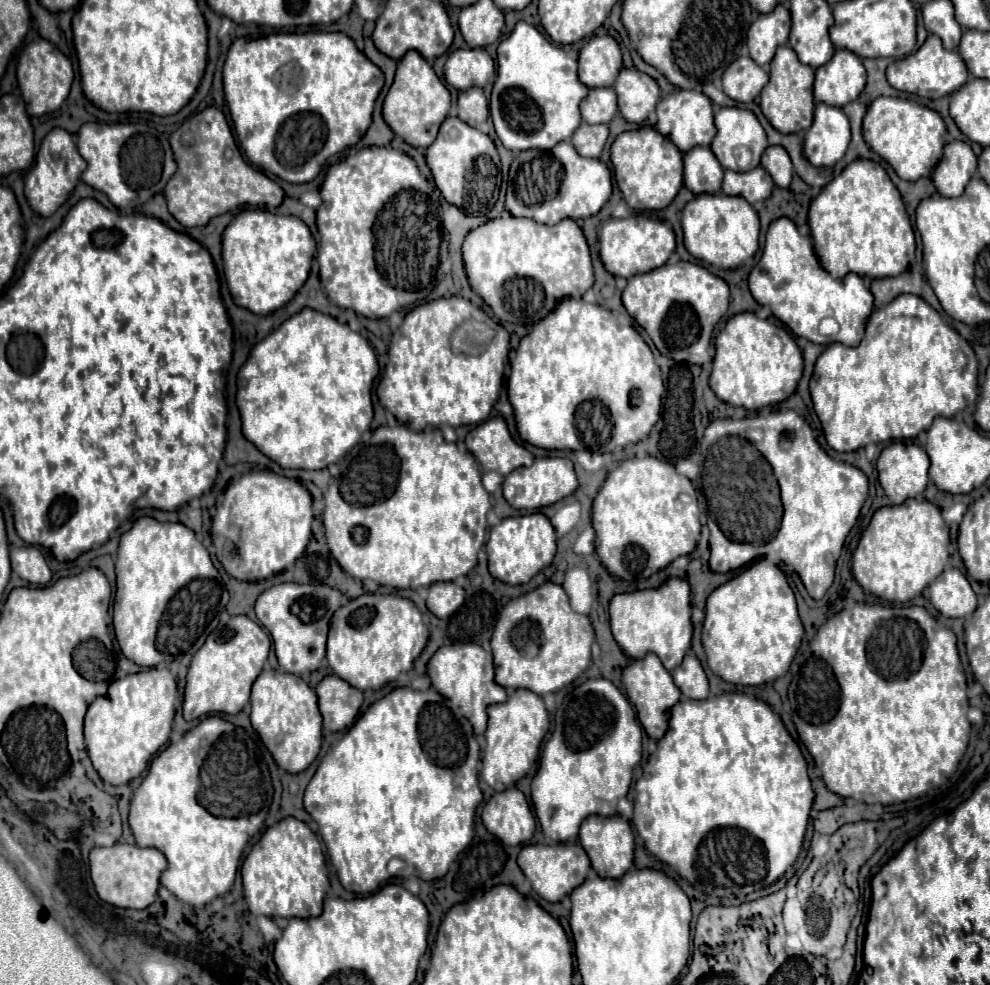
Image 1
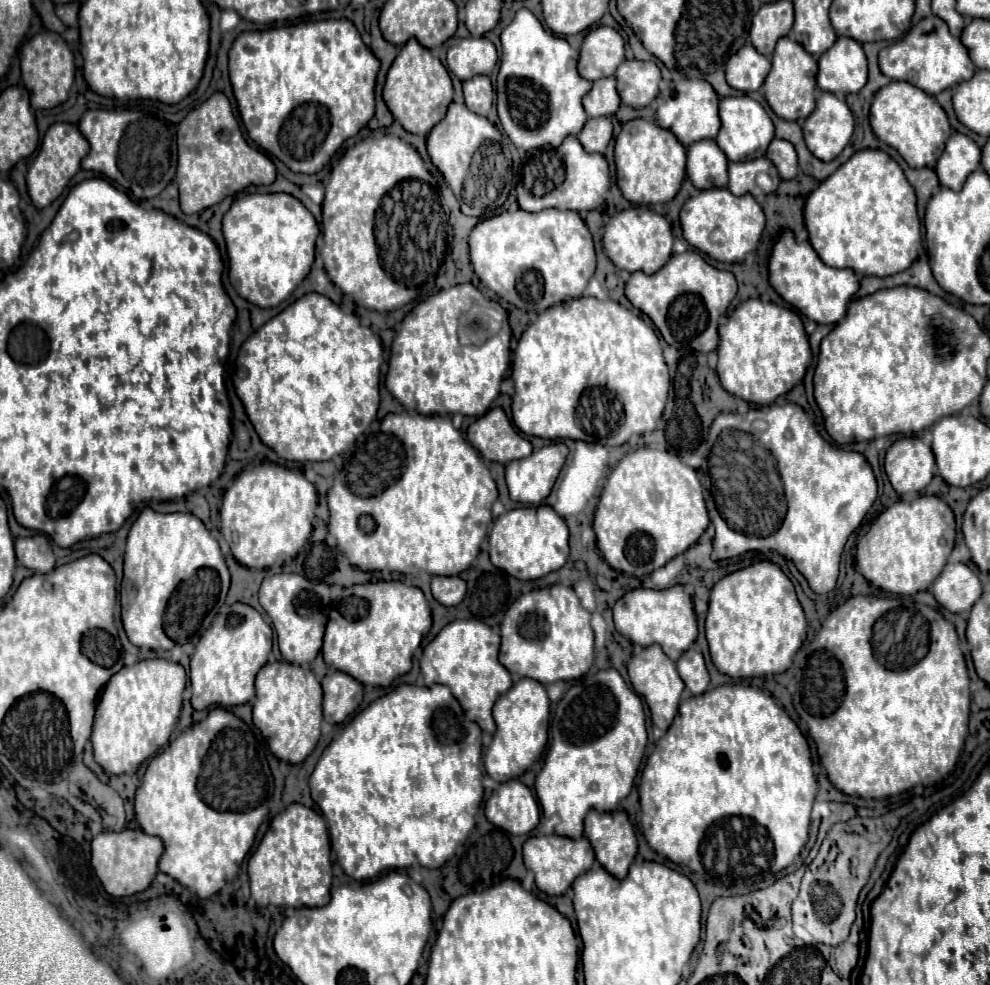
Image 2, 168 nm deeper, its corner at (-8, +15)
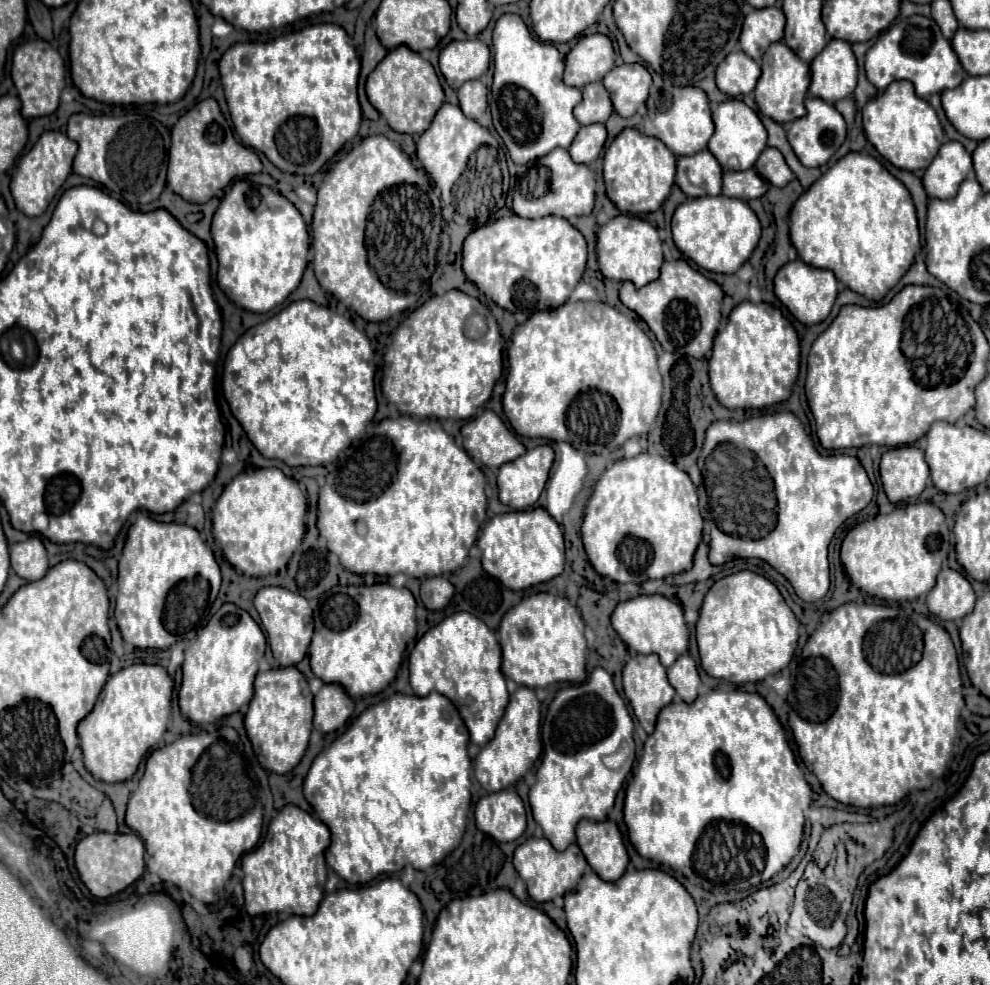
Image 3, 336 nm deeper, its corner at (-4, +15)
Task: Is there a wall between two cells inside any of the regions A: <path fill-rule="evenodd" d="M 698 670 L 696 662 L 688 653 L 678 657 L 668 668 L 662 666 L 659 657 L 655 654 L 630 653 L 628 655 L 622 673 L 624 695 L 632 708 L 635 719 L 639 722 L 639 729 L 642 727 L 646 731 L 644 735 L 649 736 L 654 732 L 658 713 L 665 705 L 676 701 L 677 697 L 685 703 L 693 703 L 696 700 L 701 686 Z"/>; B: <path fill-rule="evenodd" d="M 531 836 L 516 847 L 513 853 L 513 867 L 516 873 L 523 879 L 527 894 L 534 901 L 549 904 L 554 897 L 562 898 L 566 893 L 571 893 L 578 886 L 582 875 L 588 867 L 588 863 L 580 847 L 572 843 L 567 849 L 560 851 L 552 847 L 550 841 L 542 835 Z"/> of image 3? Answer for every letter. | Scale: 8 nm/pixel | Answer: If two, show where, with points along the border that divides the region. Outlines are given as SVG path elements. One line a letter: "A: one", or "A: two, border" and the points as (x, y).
A: two, border (667, 668), (666, 678), (676, 697)
B: one

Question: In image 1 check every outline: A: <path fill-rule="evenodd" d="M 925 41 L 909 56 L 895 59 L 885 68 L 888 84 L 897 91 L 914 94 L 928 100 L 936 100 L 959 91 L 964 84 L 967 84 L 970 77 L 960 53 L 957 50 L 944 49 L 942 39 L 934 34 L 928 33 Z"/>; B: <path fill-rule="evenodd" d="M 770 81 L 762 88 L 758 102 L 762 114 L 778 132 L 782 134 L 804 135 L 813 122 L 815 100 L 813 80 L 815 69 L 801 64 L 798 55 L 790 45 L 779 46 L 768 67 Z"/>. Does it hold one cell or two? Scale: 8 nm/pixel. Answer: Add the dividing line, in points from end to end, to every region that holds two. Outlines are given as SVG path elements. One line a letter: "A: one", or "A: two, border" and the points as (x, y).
A: one
B: one

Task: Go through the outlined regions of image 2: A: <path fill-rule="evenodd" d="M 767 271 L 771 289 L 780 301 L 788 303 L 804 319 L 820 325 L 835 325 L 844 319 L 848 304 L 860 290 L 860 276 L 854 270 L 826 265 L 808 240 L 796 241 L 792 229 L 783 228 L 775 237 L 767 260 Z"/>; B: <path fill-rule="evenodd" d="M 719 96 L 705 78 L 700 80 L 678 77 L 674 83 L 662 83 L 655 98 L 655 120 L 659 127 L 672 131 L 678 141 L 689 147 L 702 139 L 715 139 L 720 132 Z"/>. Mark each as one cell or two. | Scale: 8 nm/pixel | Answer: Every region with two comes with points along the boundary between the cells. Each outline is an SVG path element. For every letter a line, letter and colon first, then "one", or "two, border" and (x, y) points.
A: one
B: one

